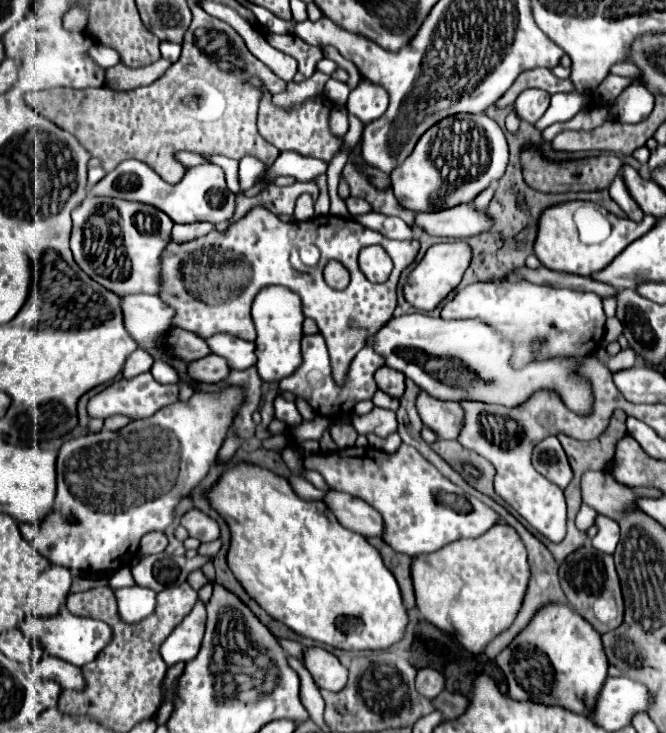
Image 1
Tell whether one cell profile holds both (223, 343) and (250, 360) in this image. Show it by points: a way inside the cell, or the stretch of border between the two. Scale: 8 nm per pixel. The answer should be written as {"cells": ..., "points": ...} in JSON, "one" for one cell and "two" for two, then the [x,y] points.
{"cells":"one","points":[[238,351]]}

